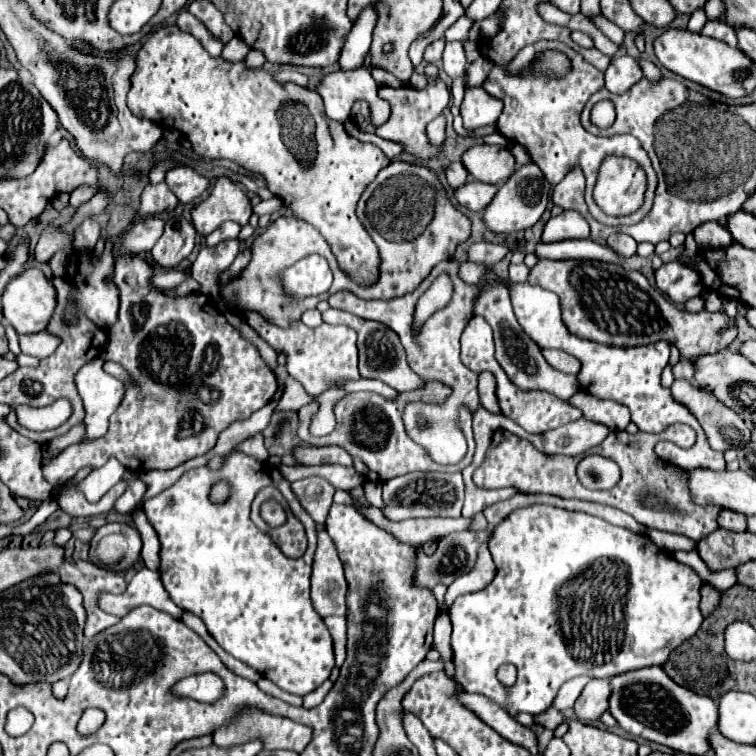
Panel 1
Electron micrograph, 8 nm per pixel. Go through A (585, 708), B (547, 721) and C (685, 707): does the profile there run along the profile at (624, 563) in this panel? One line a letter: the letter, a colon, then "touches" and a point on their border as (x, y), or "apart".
A: touches (599, 677)
B: touches (544, 712)
C: touches (635, 669)

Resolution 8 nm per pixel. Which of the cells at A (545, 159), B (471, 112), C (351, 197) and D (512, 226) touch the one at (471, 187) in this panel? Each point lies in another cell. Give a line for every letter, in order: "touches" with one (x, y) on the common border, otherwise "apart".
A: apart
B: apart
C: apart
D: touches (491, 199)

